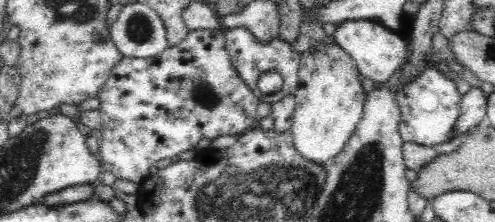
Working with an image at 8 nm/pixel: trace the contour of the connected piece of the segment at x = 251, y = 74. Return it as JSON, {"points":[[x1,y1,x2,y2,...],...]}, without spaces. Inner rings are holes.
{"points":[[244,25,233,29,223,29,225,38,225,49,229,54,229,60,241,80,249,86,249,89,257,96,260,102,273,105,276,101,284,98,286,95,294,96,298,88,298,73,300,68,301,54,297,53,292,44,286,42,280,37,273,37,265,43,261,43],[265,71,278,71,284,79,283,89,275,95,265,95,255,86,256,78,265,73]]}

